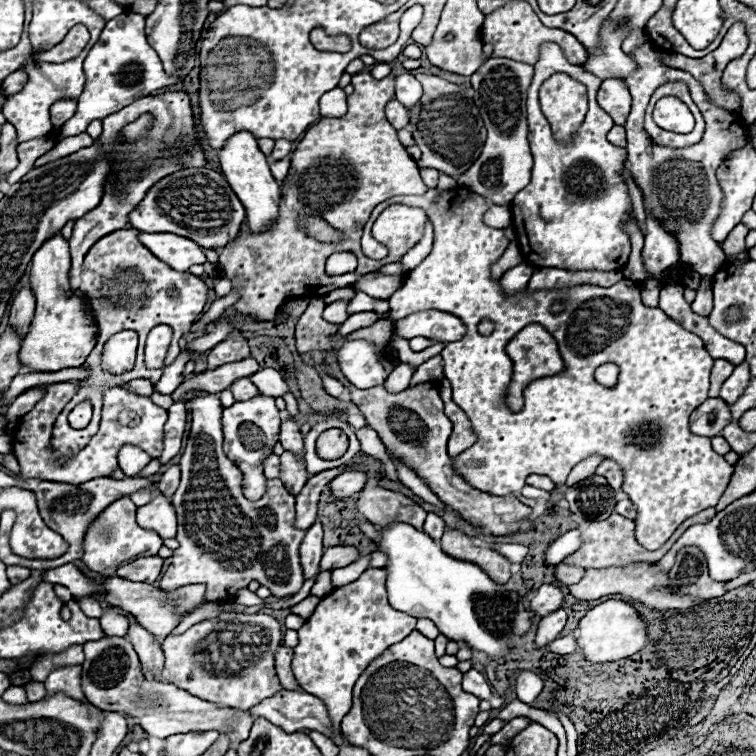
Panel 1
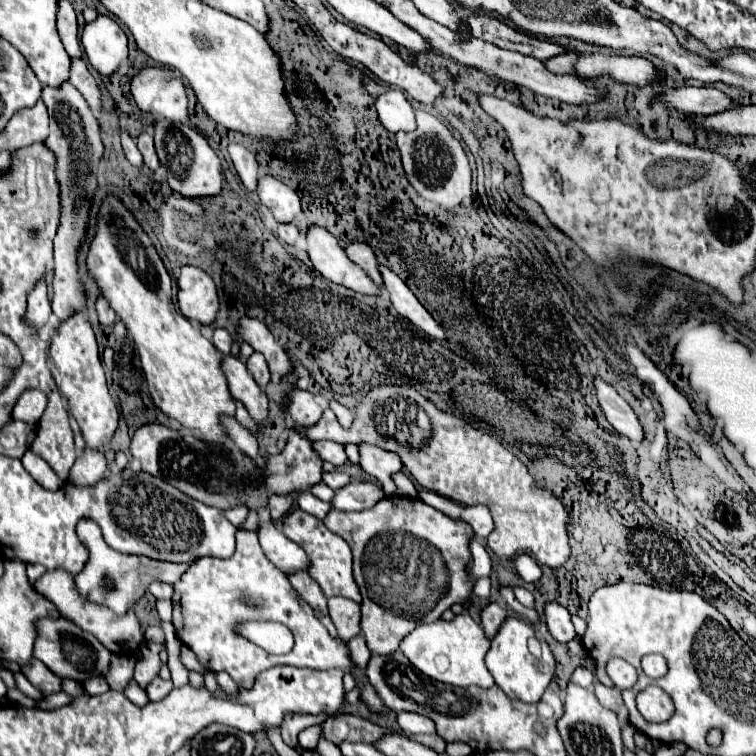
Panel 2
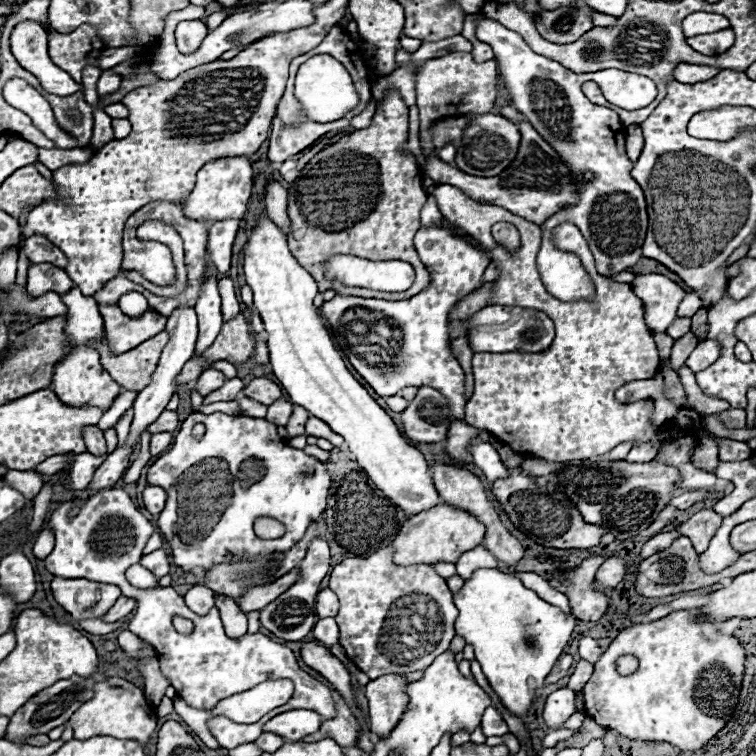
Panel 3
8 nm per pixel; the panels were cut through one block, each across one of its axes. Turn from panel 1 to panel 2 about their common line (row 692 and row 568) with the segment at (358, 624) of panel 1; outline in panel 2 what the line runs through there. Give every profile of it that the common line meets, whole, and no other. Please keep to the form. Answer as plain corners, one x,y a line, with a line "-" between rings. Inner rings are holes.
294,510
292,514
288,514
282,520
282,532
290,540
294,540
298,546
302,546
304,552
308,554
308,558
312,562
312,570
308,570
308,574
320,584
326,598
344,596
354,602
360,602
360,592
352,578
352,552
350,552
350,546
338,534
330,532
320,518
308,514
308,512
302,512
302,510

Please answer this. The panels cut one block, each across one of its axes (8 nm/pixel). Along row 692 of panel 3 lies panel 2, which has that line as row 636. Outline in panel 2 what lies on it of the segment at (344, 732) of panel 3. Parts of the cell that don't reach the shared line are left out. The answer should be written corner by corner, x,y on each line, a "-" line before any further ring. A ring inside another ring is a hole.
292,574
292,578
288,578
288,580
292,582
292,588
312,606
314,614
316,614
316,616
320,618
320,622
328,628
328,632
330,632
334,638
338,638
332,620
326,618
328,606
326,606
326,596
324,596
322,588
320,588
308,574

